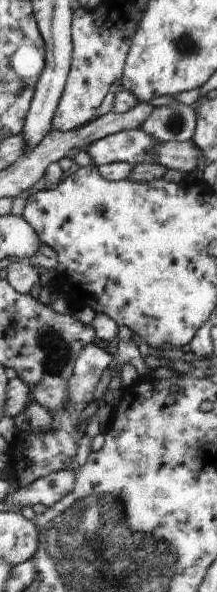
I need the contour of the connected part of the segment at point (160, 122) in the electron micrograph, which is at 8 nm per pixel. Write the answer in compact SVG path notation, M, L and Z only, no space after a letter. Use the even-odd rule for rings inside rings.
M182 102L152 110L140 129L158 142L187 142L193 138L196 113Z

